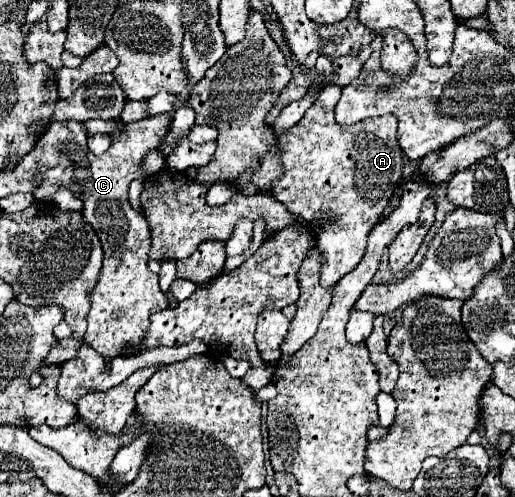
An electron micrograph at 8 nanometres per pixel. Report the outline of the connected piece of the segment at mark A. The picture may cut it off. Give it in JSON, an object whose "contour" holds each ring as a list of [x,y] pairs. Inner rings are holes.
{"contour":[[[325,86],[315,98],[313,106],[305,112],[305,116],[277,142],[283,176],[273,180],[271,194],[295,216],[301,216],[307,222],[315,222],[317,218],[333,216],[333,224],[323,224],[317,248],[321,250],[321,286],[333,290],[335,284],[349,274],[357,262],[363,258],[367,234],[381,220],[381,212],[397,186],[397,180],[403,176],[403,150],[397,144],[397,116],[385,114],[381,118],[365,118],[353,126],[339,126],[333,116],[333,108],[339,100],[339,86]]]}

